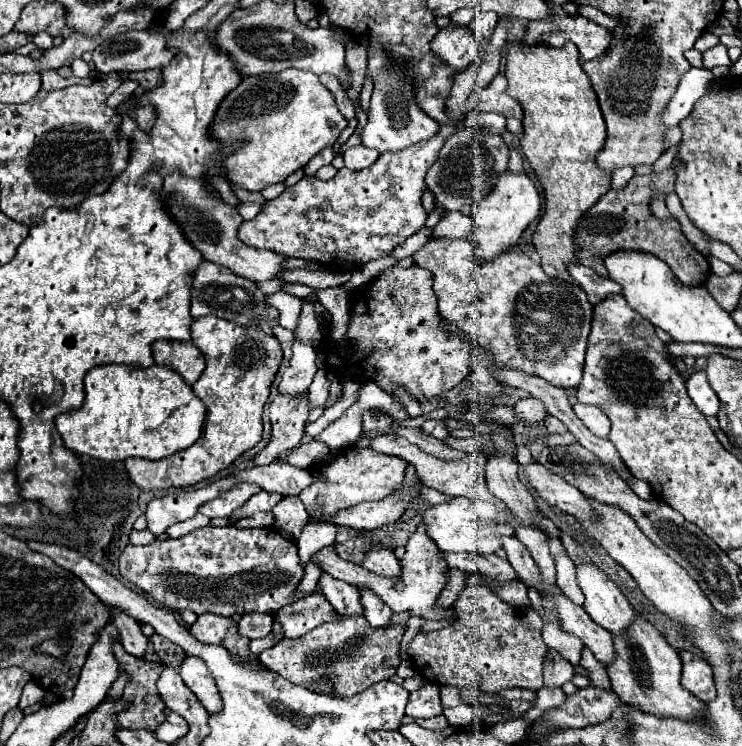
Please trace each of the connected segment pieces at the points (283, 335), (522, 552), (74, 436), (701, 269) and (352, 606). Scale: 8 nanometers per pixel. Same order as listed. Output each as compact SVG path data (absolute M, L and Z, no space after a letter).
M276 324L274 326L274 336L280 340L280 344L282 344L282 352L284 352L284 358L290 358L292 356L292 340L294 340L294 334L290 332L290 330L286 330L286 328L282 328L280 324Z
M502 536L502 548L506 550L506 558L516 570L518 578L526 582L528 586L534 586L538 592L542 590L540 582L540 572L532 560L532 556L526 552L526 548L514 538L514 536Z
M96 366L84 378L84 391L84 406L80 410L56 416L56 428L66 448L76 454L108 462L124 462L130 456L160 460L190 448L202 434L204 402L176 370L166 366Z
M668 168L660 174L650 174L650 176L634 176L628 186L620 192L608 190L584 216L578 220L574 228L574 246L576 246L576 260L600 276L608 276L602 260L608 254L616 250L642 250L642 252L652 252L660 260L664 260L672 270L674 276L686 284L686 286L702 286L710 274L710 266L706 256L702 256L682 234L678 220L658 220L652 216L648 202L650 202L650 192L656 188L662 194L666 190L674 190L674 170Z
M330 574L320 576L320 590L334 610L342 616L362 616L364 608L358 596L358 590L342 580L332 578Z

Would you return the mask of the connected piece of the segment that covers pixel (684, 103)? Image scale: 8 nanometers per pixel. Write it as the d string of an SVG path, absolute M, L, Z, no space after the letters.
M690 68L682 76L682 80L680 80L676 92L674 92L674 96L670 98L670 104L666 104L666 108L662 110L662 126L664 128L672 128L682 118L686 118L692 112L694 102L700 96L706 94L706 90L710 88L712 80L714 80L714 76L712 76L710 70Z

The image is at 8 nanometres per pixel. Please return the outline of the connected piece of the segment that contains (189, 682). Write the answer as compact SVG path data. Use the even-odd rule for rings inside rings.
M186 656L180 666L180 676L184 684L196 694L196 698L210 716L222 710L222 698L206 662L194 656Z

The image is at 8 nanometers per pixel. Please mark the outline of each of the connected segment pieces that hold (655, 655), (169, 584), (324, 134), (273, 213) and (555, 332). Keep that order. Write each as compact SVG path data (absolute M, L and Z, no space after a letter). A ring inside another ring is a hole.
M636 614L634 624L622 636L614 636L614 648L616 660L608 666L608 676L612 690L620 696L624 704L638 708L640 712L654 714L658 718L704 722L702 712L706 710L706 704L680 684L680 656L648 620Z
M206 526L182 538L156 540L148 546L128 544L126 550L120 554L120 574L124 580L142 588L156 602L160 602L162 606L170 610L190 608L196 614L212 612L220 616L234 616L234 614L250 614L250 612L274 614L282 606L300 600L300 596L296 596L296 590L298 590L300 580L304 578L304 566L300 562L296 542L284 538L274 528Z
M288 68L278 74L248 76L220 102L210 124L210 136L226 146L240 142L242 146L222 158L222 174L250 192L262 192L266 186L284 182L292 172L304 168L308 160L325 147L334 145L338 134L346 128L346 118L338 112L334 96L320 84L312 72Z
M456 124L454 128L440 126L438 136L402 152L380 154L366 170L352 172L342 168L326 182L304 176L296 186L268 200L256 218L242 222L238 236L246 246L272 250L290 258L304 258L336 270L356 270L368 260L388 256L400 242L424 226L426 212L420 204L426 188L424 176L438 158L446 136L452 136L456 130ZM288 244L304 244L304 248L288 248Z
M430 238L422 250L414 254L414 264L426 268L434 276L434 292L442 318L450 320L458 330L476 338L486 348L494 362L504 368L522 370L544 378L546 382L562 388L576 388L582 380L586 340L590 334L592 304L580 286L566 286L562 280L550 278L540 264L532 262L526 254L502 252L496 260L480 264L474 256L472 242L462 240L436 240Z

